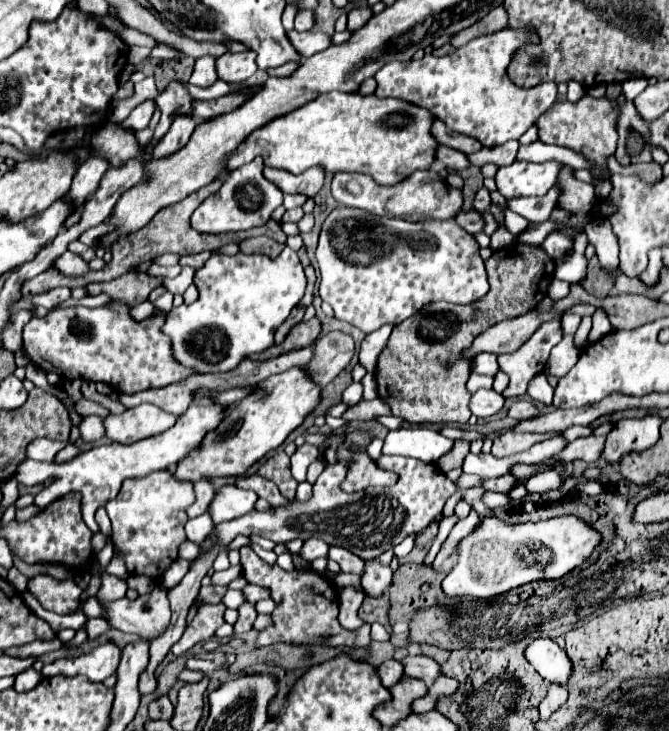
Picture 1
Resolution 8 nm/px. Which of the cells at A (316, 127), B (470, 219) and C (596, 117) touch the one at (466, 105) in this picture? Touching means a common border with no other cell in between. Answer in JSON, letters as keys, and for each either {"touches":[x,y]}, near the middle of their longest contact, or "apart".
{"A":{"touches":[409,102]},"B":"apart","C":{"touches":[543,113]}}

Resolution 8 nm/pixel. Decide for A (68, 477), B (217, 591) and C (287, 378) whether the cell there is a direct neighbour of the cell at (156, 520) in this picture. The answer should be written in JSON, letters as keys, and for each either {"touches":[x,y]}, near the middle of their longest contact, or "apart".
{"A":{"touches":[135,479]},"B":"apart","C":{"touches":[180,480]}}

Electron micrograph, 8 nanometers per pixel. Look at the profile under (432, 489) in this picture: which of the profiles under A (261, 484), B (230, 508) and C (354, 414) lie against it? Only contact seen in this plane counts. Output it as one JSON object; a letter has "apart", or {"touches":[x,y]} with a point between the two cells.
{"A":{"touches":[282,506]},"B":{"touches":[235,518]},"C":"apart"}

